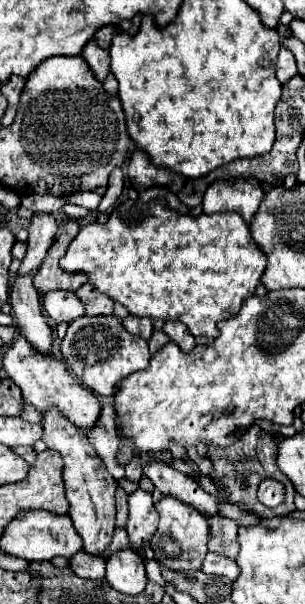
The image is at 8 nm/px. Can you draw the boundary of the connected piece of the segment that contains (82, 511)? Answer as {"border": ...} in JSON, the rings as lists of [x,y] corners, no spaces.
{"border":[[[51,408],[43,416],[43,442],[49,450],[55,450],[63,456],[65,468],[63,468],[63,480],[65,480],[65,492],[67,500],[71,504],[69,516],[75,524],[75,530],[83,538],[83,550],[93,556],[101,556],[109,542],[113,540],[115,530],[115,478],[107,472],[105,464],[97,456],[95,448],[89,444],[87,434],[75,428],[69,420],[65,420],[55,408]]]}

